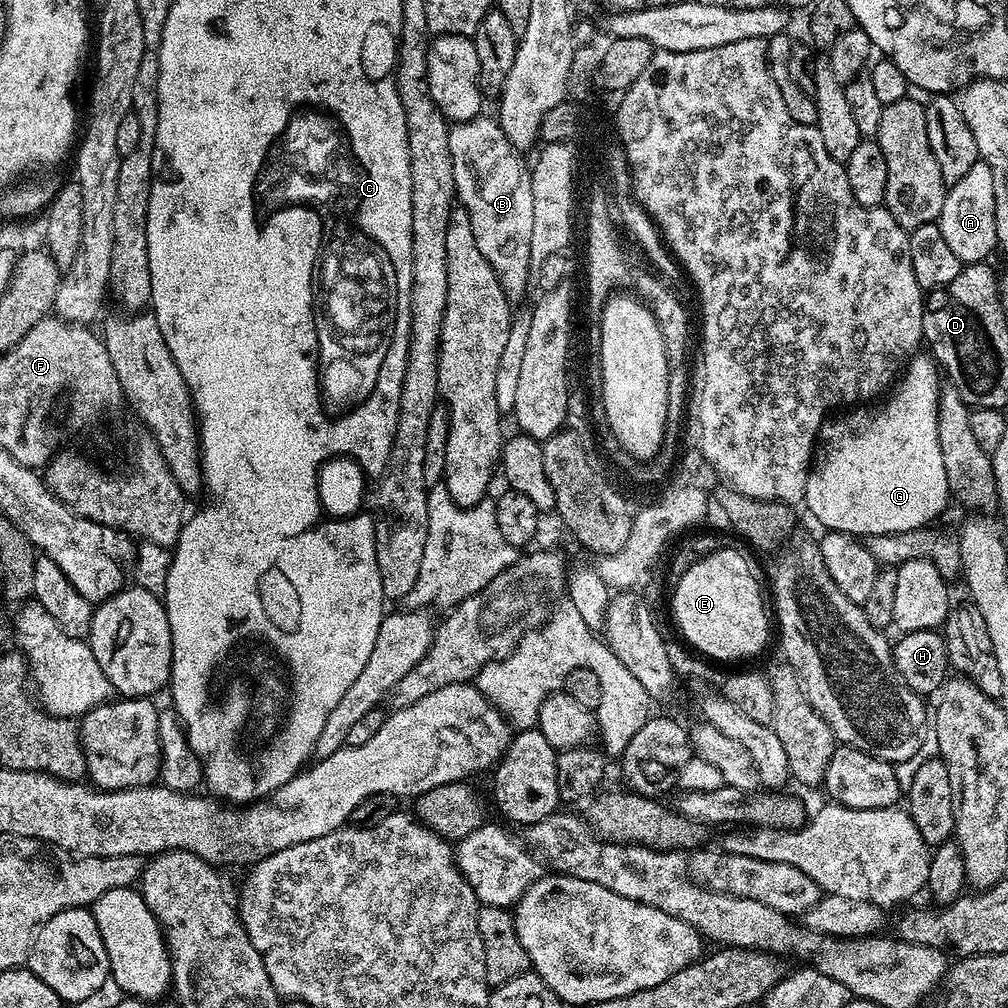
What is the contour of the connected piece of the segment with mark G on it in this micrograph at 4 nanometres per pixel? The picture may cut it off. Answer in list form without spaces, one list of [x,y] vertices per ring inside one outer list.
[[[917,354],[903,369],[884,408],[856,406],[849,411],[852,412],[849,416],[836,414],[825,420],[818,435],[812,467],[808,470],[803,503],[803,507],[808,508],[809,514],[821,524],[821,529],[867,538],[878,534],[909,532],[915,528],[929,527],[937,521],[935,519],[950,504],[951,499],[942,450],[938,443],[941,387],[942,372],[936,361],[931,355]]]

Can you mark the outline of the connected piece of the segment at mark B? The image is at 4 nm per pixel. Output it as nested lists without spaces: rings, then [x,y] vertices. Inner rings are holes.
[[[479,116],[459,121],[449,129],[448,137],[457,203],[469,218],[475,246],[495,271],[504,295],[515,302],[525,294],[532,276],[530,237],[531,227],[534,226],[534,208],[531,171],[527,163],[524,164],[521,151],[502,134],[499,123],[493,117]]]

